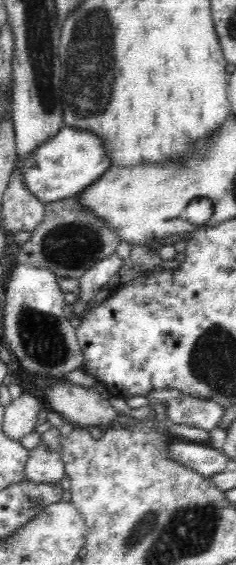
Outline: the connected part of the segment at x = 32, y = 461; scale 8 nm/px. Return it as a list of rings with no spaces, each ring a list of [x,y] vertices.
[[[39,444],[37,448],[29,451],[25,464],[25,480],[59,485],[65,475],[61,453],[47,450],[44,444]]]

